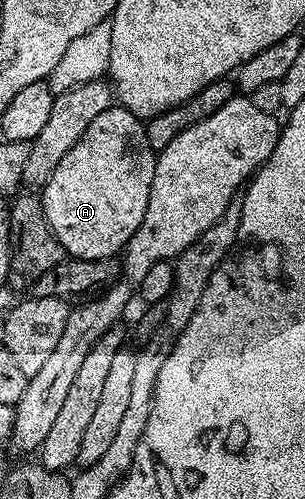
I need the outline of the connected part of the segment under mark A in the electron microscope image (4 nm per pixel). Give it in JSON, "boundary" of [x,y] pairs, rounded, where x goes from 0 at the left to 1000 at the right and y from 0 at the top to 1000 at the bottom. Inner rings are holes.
{"boundary":[[[387,206],[279,255],[279,271],[226,295],[134,381],[148,439],[223,517],[348,523],[413,493],[475,439],[511,313],[489,295],[479,248]]]}

